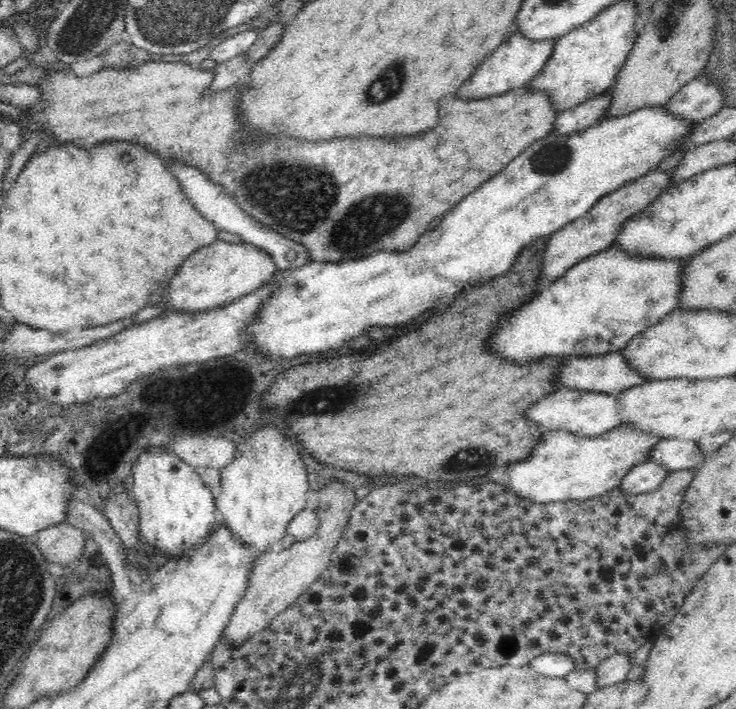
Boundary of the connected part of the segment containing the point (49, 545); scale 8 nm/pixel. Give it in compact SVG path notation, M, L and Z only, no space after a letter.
M64 522L38 531L35 543L49 562L64 567L77 564L83 555L85 538L85 531Z

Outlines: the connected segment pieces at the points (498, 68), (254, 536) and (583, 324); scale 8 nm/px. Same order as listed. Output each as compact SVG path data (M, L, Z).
M521 32L506 36L504 42L492 51L486 60L470 75L470 80L458 88L456 96L464 100L482 100L486 96L496 96L512 89L525 87L529 80L544 68L546 61L552 56L555 39L528 40Z
M264 427L252 435L241 433L236 441L234 460L220 470L221 491L215 497L217 524L229 528L246 546L264 553L279 547L290 520L305 509L306 492L311 490L306 467L294 446L288 444L290 438L277 427Z
M610 246L574 264L521 307L510 311L494 330L490 348L510 364L530 364L542 356L582 357L618 352L632 339L677 308L682 271L688 259L634 257Z

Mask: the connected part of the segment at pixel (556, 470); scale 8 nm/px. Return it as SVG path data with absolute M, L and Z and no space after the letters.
M618 426L604 434L598 434L598 436L574 436L565 430L550 431L545 432L540 435L540 438L537 440L536 446L533 448L533 451L530 451L530 454L524 459L519 460L516 463L512 463L508 467L508 482L505 482L504 485L515 492L519 498L527 498L530 502L534 504L548 504L550 502L558 502L558 500L588 500L594 497L602 496L606 494L609 490L615 489L621 483L621 480L626 478L627 474L630 473L630 469L641 462L648 460L650 449L662 438L656 436L655 434L649 434L649 432L644 432L643 430L638 430L633 426Z

